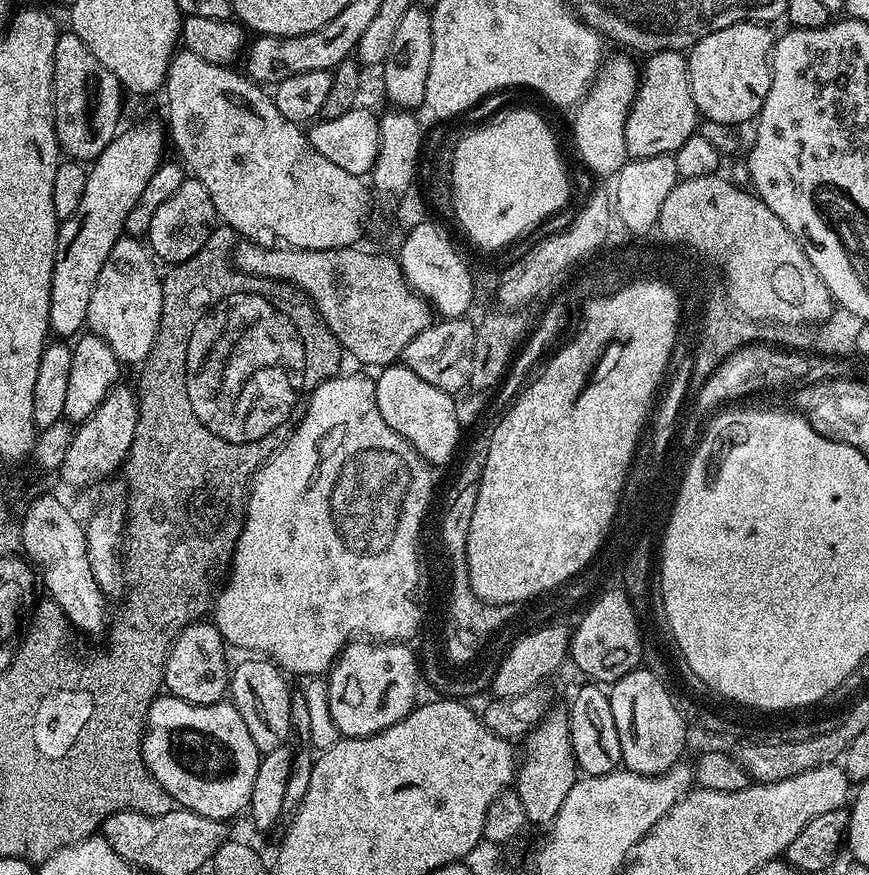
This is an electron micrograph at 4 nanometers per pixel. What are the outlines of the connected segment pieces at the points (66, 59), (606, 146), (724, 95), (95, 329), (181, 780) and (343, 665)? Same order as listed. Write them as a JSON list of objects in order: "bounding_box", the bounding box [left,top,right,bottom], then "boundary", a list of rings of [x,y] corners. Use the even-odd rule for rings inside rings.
[{"bounding_box":[52,30,122,162],"boundary":[[[71,30],[61,31],[56,38],[54,58],[52,59],[52,98],[54,100],[54,114],[56,115],[56,137],[60,143],[60,151],[65,157],[77,162],[91,162],[110,146],[110,142],[121,131],[120,124],[120,92],[122,85],[94,54]]]},{"bounding_box":[572,60,640,177],"boundary":[[[611,60],[596,73],[588,95],[580,101],[576,121],[572,124],[572,136],[576,139],[576,152],[585,169],[593,177],[615,177],[630,157],[626,150],[626,118],[636,100],[636,87],[640,84],[640,72],[628,60]]]},{"bounding_box":[687,24,774,126],"boundary":[[[763,24],[726,26],[722,30],[714,30],[714,34],[706,34],[706,38],[698,41],[687,53],[690,90],[694,94],[696,111],[703,119],[739,126],[756,120],[754,114],[757,110],[762,110],[766,94],[770,94],[772,81],[771,58],[774,36],[768,31],[769,29]]]},{"bounding_box":[86,234,164,365],"boundary":[[[125,234],[118,242],[114,242],[114,250],[110,250],[108,260],[94,282],[94,294],[90,294],[86,328],[91,335],[102,338],[102,342],[110,346],[110,350],[120,359],[121,365],[143,365],[144,359],[148,357],[156,341],[162,318],[162,286],[164,285],[161,273],[156,273],[156,267],[158,264],[151,251],[137,237]]]},{"bounding_box":[142,694,262,822],"boundary":[[[161,694],[148,708],[148,718],[144,725],[144,741],[142,742],[144,764],[158,782],[176,800],[177,805],[187,808],[194,814],[202,814],[206,818],[214,818],[225,822],[231,816],[243,813],[250,802],[250,794],[254,790],[254,774],[258,774],[262,753],[256,748],[254,738],[250,738],[250,730],[246,730],[246,722],[242,722],[242,714],[230,702],[198,706],[190,702],[182,702],[182,698]]]},{"bounding_box":[326,638,422,737],"boundary":[[[364,638],[344,647],[326,676],[330,718],[334,718],[334,726],[341,737],[373,736],[405,720],[412,713],[418,703],[416,687],[422,684],[422,668],[417,653],[412,653],[408,647],[404,642],[369,642]]]}]

